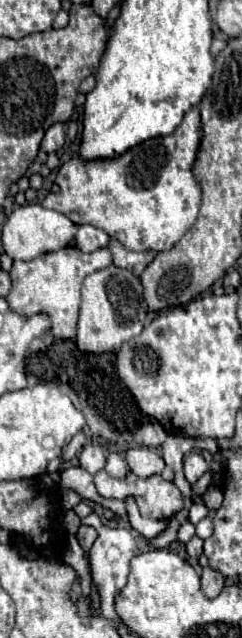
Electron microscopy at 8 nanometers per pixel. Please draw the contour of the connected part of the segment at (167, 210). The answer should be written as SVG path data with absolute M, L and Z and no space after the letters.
M193 107L175 133L147 139L119 157L85 161L73 155L57 171L59 193L47 195L41 205L63 213L75 225L87 223L107 231L131 251L171 249L193 227L199 213L201 187L193 175L199 143L201 117Z

